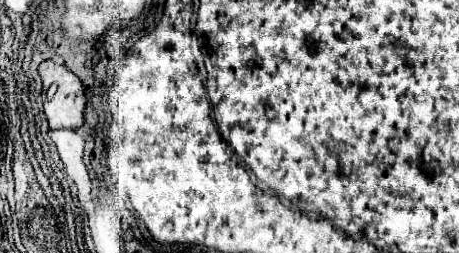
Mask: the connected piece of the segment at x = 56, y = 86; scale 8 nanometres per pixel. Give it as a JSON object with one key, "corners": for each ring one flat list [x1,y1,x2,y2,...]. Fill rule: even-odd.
{"corners":[[44,61,38,67,42,77,44,113,50,129,76,129,84,123,86,95,82,81,64,65]]}

